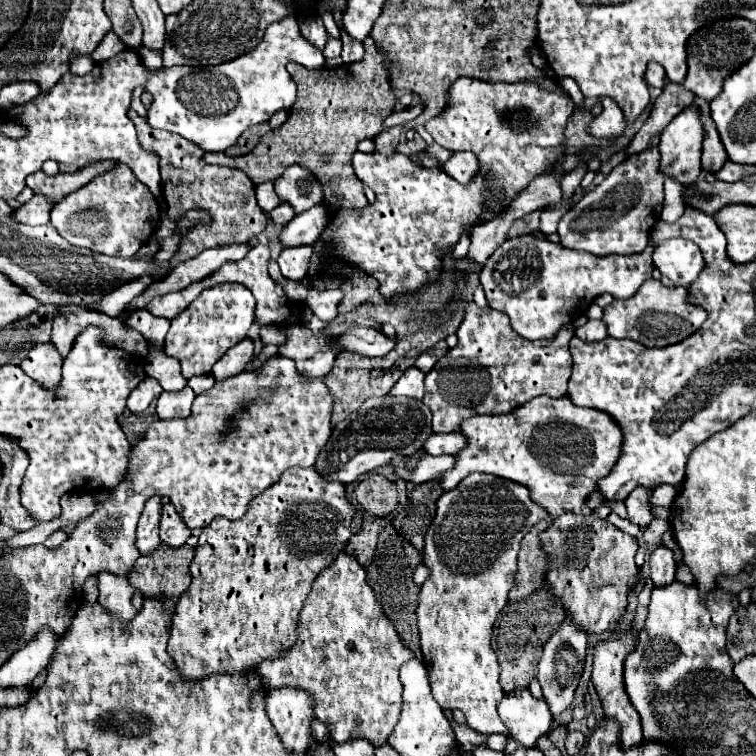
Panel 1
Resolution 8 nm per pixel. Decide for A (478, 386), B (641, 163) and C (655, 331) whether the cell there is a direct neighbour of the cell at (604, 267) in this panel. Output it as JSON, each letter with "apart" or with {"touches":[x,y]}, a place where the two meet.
{"A":{"touches":[522,335]},"B":{"touches":[600,255]},"C":{"touches":[634,293]}}

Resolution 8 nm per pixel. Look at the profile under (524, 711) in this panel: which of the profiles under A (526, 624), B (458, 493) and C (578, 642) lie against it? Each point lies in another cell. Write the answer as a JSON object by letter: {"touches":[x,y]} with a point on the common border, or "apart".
{"A":{"touches":[516,689]},"B":{"touches":[499,716]},"C":{"touches":[549,707]}}

